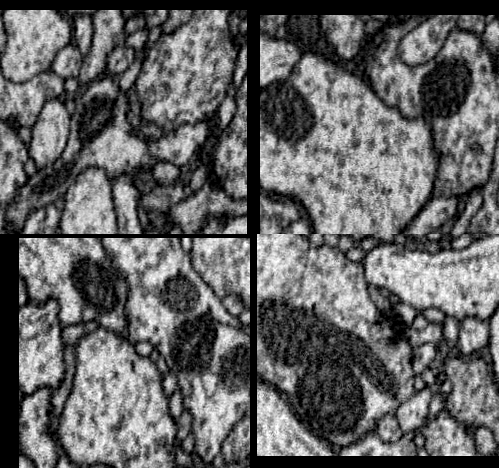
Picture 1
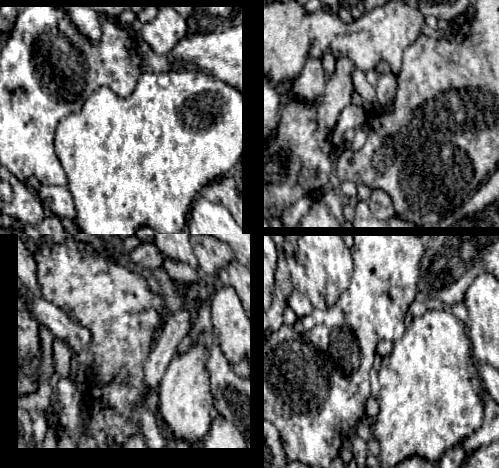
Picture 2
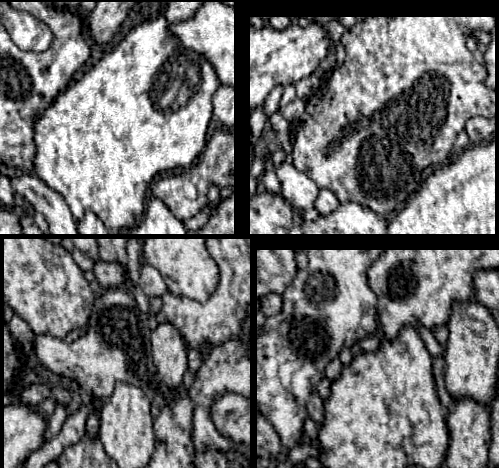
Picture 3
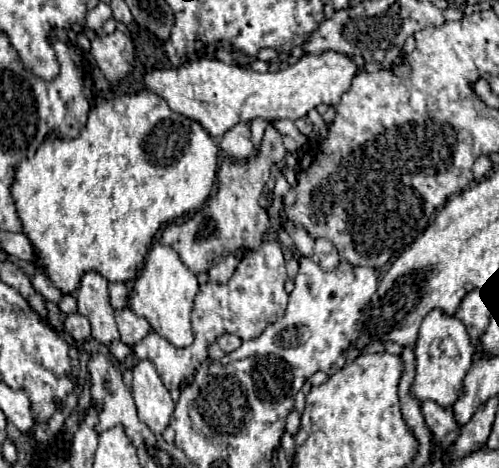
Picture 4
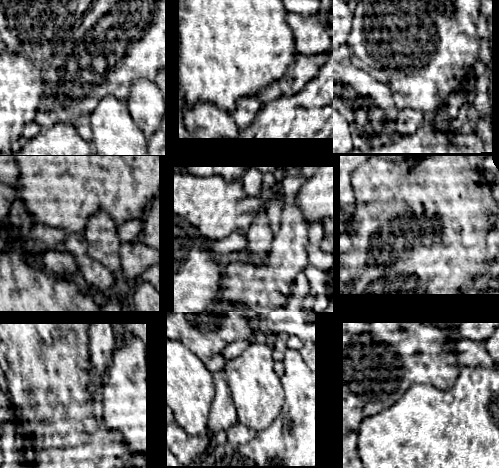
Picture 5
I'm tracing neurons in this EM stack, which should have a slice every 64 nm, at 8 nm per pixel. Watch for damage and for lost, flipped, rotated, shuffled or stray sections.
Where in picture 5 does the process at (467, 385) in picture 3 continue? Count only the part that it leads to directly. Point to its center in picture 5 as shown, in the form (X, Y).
(120, 142)

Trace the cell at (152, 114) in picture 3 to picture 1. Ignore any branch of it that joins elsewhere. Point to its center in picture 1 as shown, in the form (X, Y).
(363, 171)

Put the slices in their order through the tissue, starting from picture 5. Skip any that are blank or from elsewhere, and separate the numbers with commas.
5, 2, 4, 1, 3

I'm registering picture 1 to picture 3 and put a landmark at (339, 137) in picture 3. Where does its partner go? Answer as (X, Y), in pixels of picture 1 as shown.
(369, 362)

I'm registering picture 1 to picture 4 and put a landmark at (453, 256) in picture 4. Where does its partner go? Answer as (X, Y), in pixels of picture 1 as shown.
(270, 451)

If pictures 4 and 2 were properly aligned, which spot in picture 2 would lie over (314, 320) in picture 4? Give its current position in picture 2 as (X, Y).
(373, 280)

